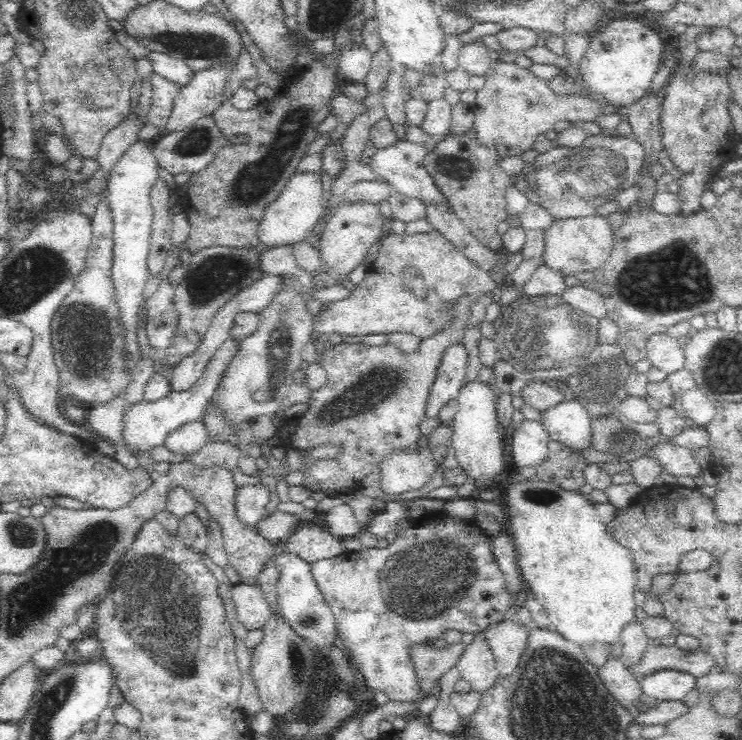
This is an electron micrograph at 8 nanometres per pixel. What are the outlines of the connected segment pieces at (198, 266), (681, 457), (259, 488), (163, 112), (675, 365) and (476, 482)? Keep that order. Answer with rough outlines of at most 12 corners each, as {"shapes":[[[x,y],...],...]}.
{"shapes":[[[256,248],[190,254],[162,370],[194,354],[212,319],[262,275]],[[663,441],[647,454],[675,477],[702,475],[686,447]],[[264,483],[237,491],[237,518],[256,525],[264,520],[270,492]],[[155,73],[147,118],[161,132],[180,88]],[[667,333],[650,336],[651,368],[684,369],[683,346]],[[475,379],[456,398],[451,448],[474,488],[506,465],[494,387]]]}

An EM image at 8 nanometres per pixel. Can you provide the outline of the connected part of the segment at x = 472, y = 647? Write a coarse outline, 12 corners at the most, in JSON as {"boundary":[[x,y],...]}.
{"boundary":[[484,632],[476,634],[455,665],[479,693],[500,678]]}

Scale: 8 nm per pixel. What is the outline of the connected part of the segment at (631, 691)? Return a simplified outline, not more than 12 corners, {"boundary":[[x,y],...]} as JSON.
{"boundary":[[620,655],[597,670],[606,688],[628,709],[644,703],[639,679]]}

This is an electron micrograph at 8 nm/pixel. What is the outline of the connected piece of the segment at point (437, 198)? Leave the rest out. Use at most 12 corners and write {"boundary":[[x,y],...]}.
{"boundary":[[398,140],[370,168],[393,190],[453,208],[423,166],[433,145]]}

